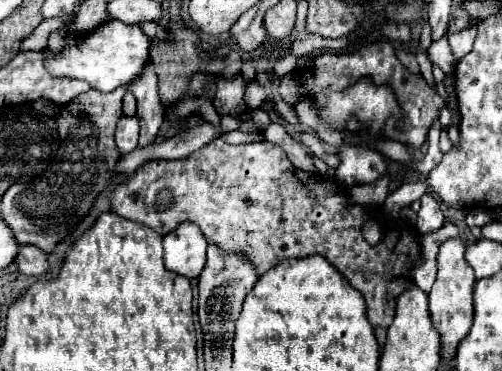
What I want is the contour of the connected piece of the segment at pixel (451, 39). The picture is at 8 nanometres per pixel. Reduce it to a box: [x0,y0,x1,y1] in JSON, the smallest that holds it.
[448,25,476,61]

